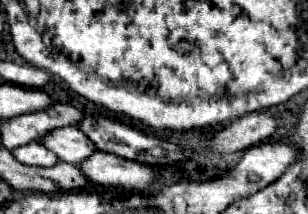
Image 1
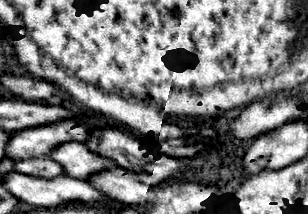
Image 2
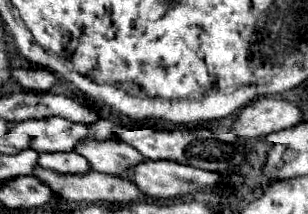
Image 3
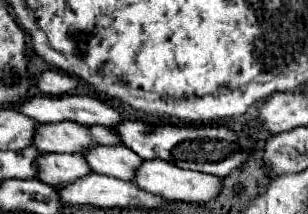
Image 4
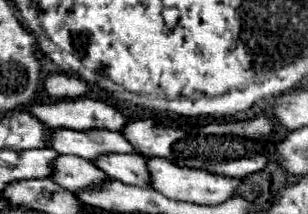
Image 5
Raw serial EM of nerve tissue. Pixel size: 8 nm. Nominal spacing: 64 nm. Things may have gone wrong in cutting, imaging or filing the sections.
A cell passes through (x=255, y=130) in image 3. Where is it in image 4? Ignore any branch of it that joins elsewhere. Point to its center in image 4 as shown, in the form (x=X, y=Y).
(x=284, y=112)

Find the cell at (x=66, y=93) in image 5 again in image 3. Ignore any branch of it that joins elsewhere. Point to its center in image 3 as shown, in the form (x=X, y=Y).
(x=39, y=80)

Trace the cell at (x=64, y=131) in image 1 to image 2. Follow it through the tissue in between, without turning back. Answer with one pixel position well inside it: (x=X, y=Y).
(x=78, y=160)

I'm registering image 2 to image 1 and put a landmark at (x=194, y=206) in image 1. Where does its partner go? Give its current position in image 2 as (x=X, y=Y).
(x=198, y=196)

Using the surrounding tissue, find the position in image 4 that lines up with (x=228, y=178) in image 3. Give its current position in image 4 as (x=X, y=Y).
(x=214, y=178)

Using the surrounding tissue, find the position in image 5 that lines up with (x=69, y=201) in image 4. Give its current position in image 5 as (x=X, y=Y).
(x=69, y=199)

